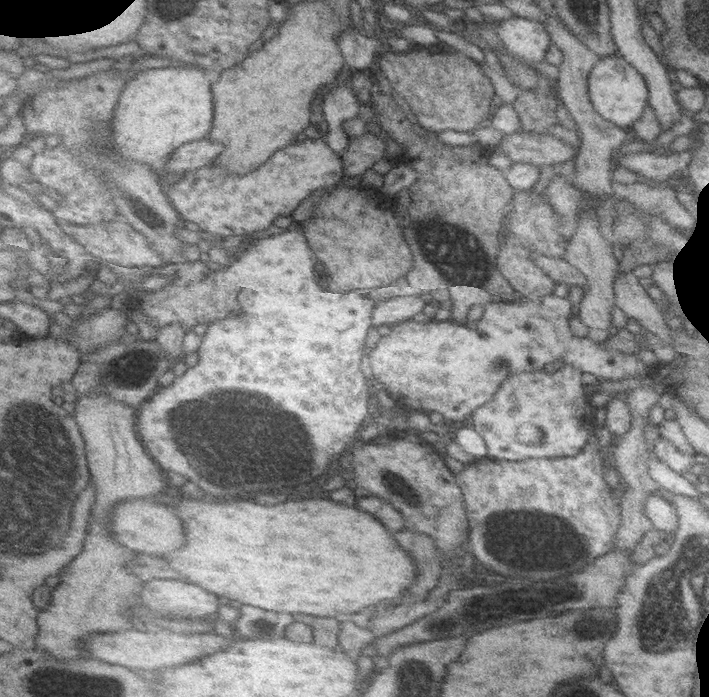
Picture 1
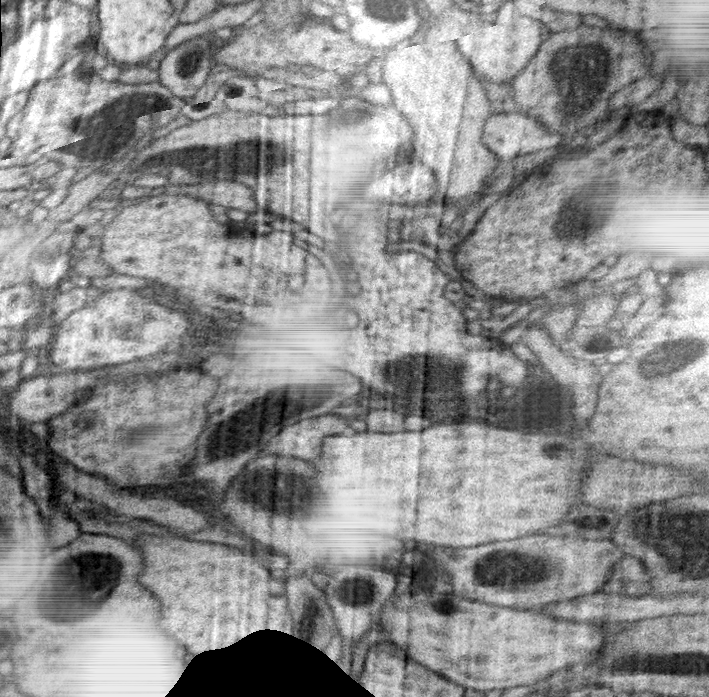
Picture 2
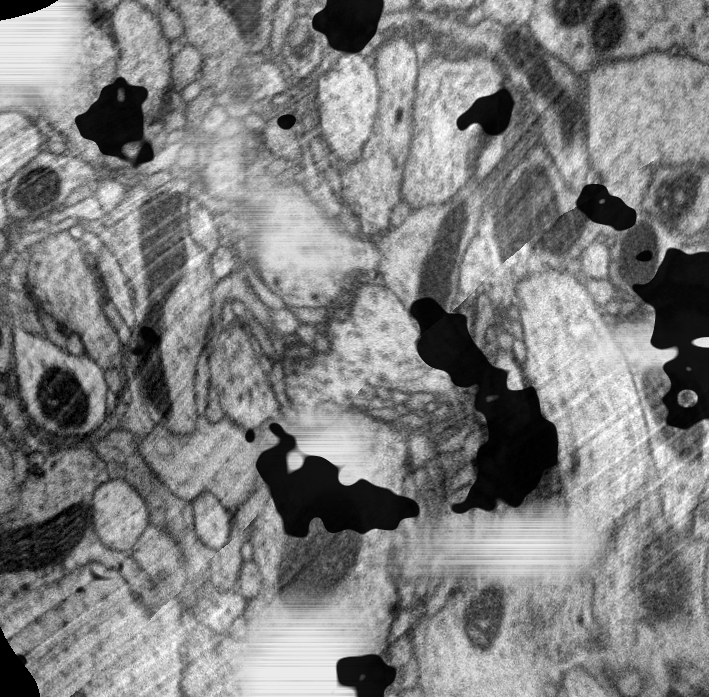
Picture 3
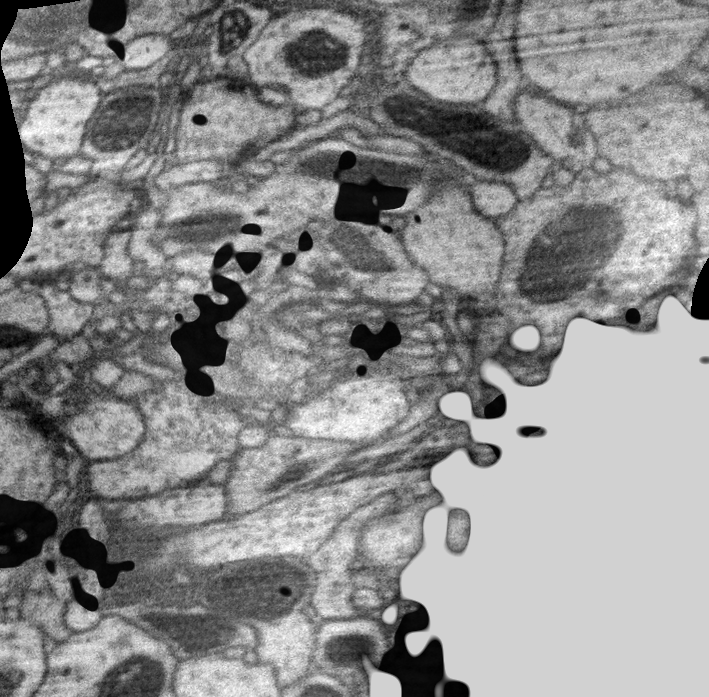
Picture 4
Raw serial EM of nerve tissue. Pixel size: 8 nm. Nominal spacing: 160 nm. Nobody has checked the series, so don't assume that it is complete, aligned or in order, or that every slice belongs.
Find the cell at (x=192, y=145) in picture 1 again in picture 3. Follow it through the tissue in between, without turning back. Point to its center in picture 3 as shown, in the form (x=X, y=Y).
(x=211, y=521)

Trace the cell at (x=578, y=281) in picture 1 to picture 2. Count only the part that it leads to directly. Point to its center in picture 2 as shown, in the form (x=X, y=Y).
(x=295, y=167)

